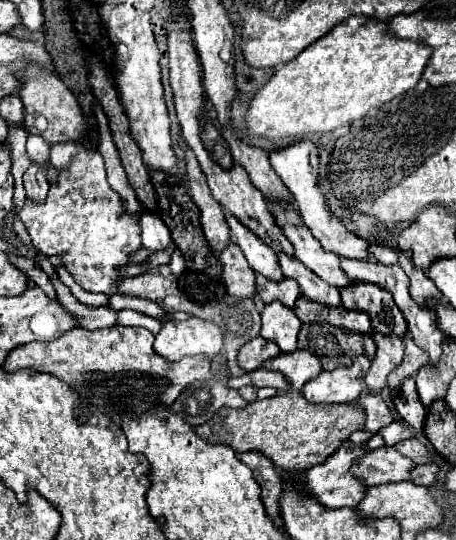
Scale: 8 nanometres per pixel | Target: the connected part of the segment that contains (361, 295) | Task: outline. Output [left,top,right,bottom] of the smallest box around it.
[341,281,407,335]

